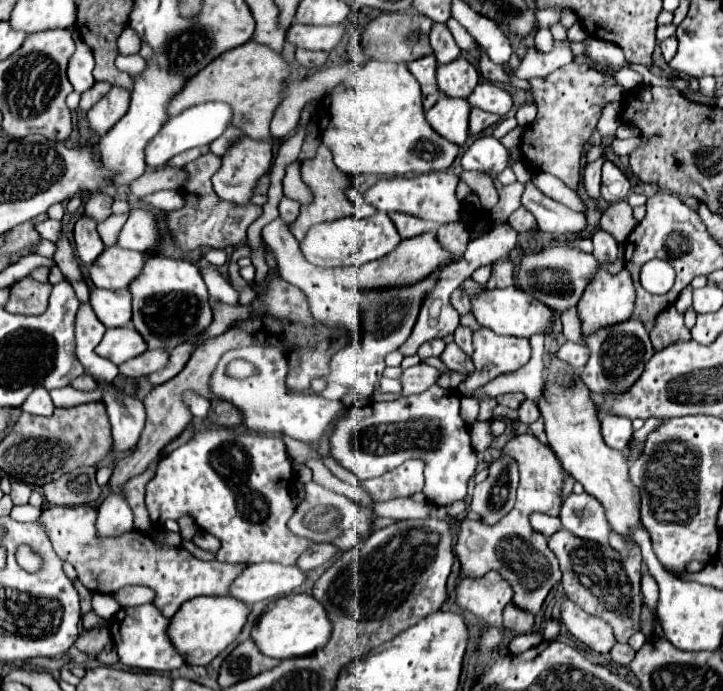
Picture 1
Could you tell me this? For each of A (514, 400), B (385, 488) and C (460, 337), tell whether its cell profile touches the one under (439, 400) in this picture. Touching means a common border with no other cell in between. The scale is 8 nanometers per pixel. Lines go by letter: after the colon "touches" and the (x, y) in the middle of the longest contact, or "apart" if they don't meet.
A: apart
B: touches (401, 463)
C: apart

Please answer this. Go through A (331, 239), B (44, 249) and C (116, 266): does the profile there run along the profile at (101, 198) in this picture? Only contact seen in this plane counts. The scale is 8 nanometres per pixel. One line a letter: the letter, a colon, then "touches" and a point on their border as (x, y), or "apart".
A: apart
B: apart
C: apart

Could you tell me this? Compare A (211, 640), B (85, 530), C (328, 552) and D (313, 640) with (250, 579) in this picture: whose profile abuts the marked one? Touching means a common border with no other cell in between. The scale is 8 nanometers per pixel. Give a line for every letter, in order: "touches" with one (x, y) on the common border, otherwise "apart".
A: touches (238, 600)
B: touches (233, 580)
C: touches (299, 567)
D: touches (287, 594)

